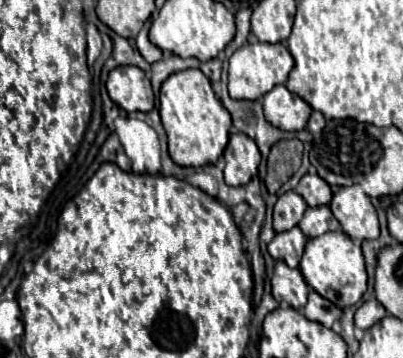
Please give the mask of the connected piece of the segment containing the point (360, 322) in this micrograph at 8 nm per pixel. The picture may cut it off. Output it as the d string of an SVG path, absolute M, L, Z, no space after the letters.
M371 298L371 300L363 302L363 304L359 306L359 310L355 312L355 326L367 330L367 328L371 328L373 324L377 324L379 320L383 320L385 316L387 316L387 310L385 310L375 298Z

